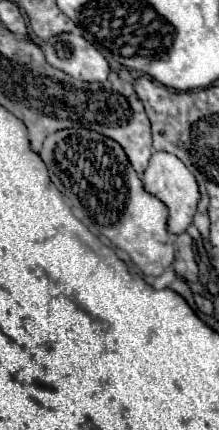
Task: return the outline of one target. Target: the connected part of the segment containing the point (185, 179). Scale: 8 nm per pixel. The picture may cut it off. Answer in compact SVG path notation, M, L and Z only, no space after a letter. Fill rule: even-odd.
M156 151L152 153L152 159L150 159L150 165L148 169L144 171L144 177L142 177L142 183L144 183L144 189L158 197L170 211L170 217L168 217L168 231L170 233L184 233L186 227L192 223L192 217L196 213L196 205L198 205L198 199L200 199L200 193L198 193L198 185L196 185L196 179L194 175L188 171L188 167L172 153L166 153L166 151Z

